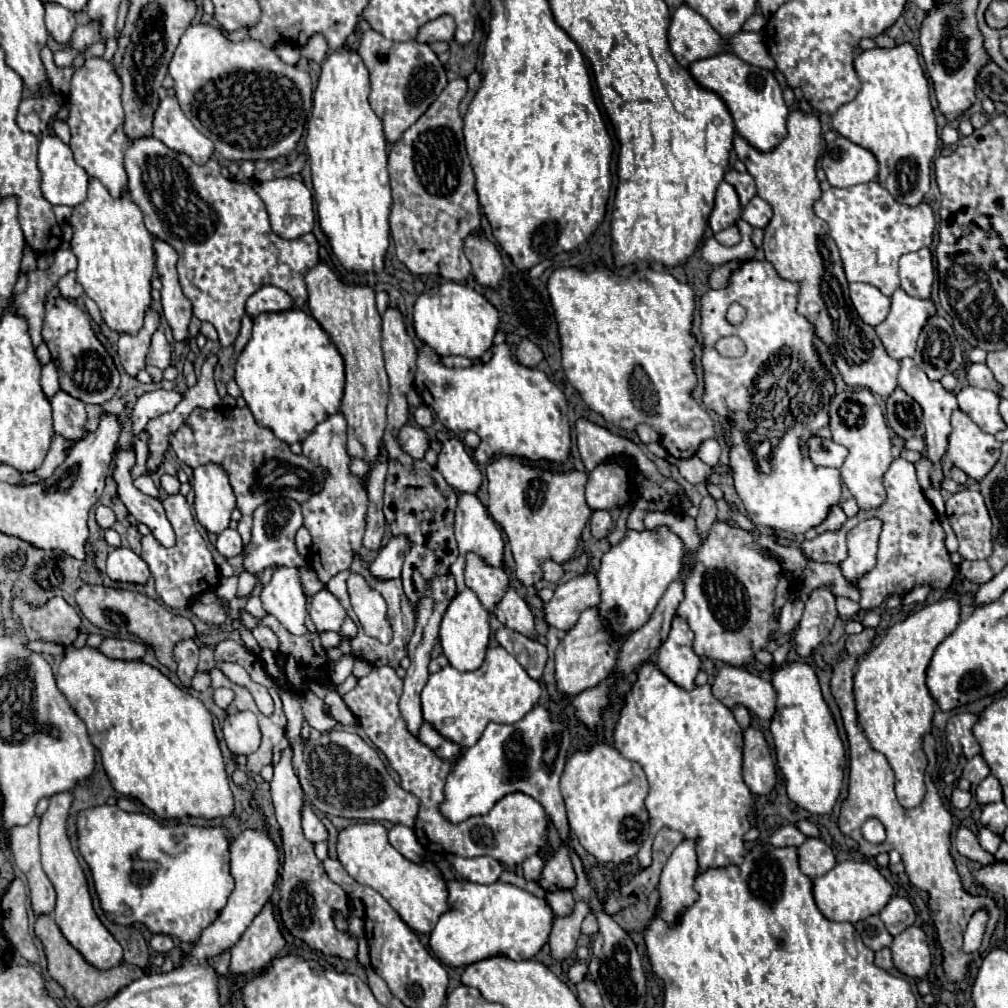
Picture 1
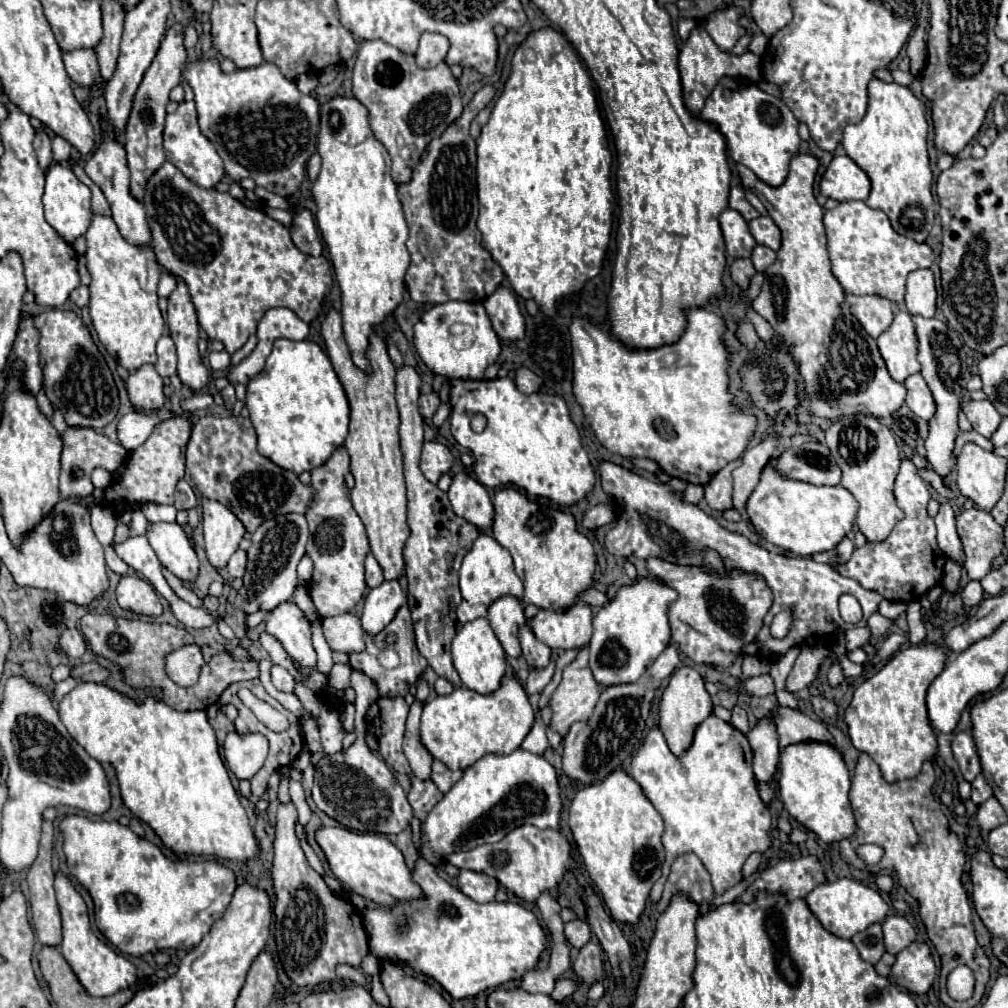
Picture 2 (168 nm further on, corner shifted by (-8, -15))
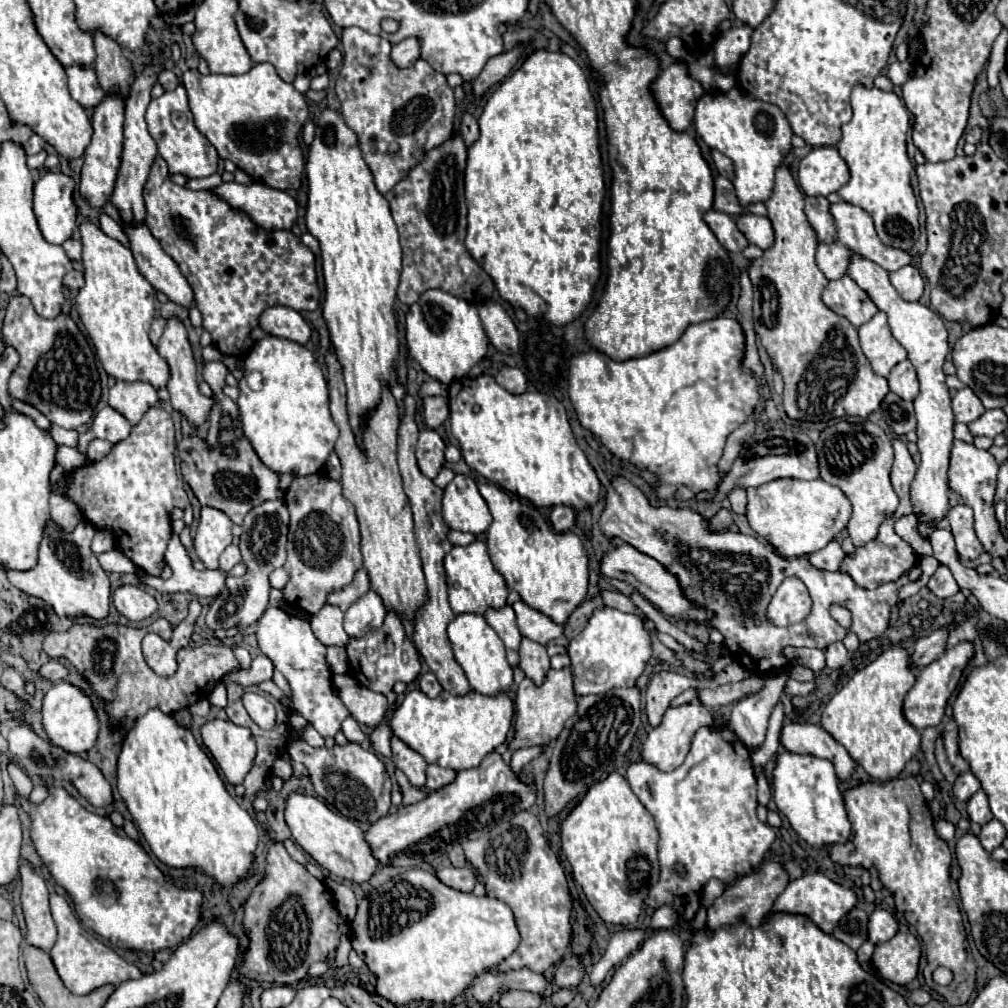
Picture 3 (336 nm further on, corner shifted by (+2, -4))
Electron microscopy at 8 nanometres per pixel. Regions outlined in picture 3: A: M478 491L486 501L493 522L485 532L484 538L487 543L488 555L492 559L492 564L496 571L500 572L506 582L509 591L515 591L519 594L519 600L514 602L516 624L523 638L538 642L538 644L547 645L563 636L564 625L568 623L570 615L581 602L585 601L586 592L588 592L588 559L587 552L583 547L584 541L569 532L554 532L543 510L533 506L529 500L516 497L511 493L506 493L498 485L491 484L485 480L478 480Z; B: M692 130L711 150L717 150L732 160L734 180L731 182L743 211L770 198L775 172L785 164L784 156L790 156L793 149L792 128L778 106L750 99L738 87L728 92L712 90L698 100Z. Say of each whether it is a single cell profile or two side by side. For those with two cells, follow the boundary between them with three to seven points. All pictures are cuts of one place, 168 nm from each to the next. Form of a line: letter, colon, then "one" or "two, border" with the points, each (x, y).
A: two, border (519, 599), (521, 598), (531, 607), (547, 615), (556, 623), (563, 625)
B: one

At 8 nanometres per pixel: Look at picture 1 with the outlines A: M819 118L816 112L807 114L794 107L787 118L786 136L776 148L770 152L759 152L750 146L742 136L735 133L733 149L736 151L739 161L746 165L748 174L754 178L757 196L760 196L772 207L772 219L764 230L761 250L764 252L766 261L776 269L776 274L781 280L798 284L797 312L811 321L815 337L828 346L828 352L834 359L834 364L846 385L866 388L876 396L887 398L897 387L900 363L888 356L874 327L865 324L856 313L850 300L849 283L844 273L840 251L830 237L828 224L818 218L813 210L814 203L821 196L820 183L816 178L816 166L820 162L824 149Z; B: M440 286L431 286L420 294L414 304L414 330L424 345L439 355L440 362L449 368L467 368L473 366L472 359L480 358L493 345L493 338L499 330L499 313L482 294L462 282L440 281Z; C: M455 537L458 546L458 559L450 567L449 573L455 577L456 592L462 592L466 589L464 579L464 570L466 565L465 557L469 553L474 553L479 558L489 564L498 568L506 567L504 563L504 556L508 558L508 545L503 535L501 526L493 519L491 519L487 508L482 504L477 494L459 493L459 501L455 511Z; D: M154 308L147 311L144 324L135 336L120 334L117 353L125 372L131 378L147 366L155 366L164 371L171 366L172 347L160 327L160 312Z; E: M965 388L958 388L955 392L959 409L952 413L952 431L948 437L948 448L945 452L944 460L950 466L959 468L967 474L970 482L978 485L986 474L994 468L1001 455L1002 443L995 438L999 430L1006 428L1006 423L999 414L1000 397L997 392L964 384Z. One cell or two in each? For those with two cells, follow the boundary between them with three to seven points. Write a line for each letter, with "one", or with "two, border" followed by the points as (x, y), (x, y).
A: one
B: two, border (439, 357), (441, 355), (462, 355), (471, 359)
C: one
D: two, border (160, 328), (150, 338), (144, 360), (147, 365)
E: two, border (958, 409), (961, 409), (984, 431), (994, 435)

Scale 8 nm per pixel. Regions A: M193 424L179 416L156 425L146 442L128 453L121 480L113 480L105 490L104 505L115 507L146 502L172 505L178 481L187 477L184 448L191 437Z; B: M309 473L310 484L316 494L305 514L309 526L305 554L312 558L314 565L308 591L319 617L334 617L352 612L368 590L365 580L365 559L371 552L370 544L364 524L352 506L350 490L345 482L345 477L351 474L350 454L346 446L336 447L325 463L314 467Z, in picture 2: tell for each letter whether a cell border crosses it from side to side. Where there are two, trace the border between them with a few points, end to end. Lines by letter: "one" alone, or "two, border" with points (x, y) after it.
A: one
B: one

